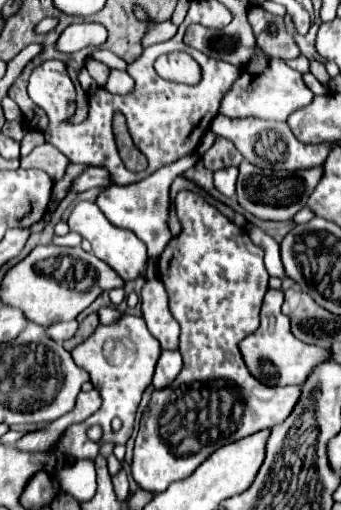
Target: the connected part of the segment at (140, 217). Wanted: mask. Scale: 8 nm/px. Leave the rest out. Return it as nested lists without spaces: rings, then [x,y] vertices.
[[[190,154],[184,156],[172,163],[172,166],[160,168],[156,170],[152,176],[144,178],[142,182],[136,182],[132,186],[108,186],[108,190],[102,190],[96,198],[96,206],[102,210],[102,214],[114,224],[120,226],[124,230],[132,230],[140,240],[146,242],[148,248],[148,260],[154,264],[160,256],[160,252],[164,250],[164,246],[168,244],[168,240],[172,238],[170,230],[168,230],[168,206],[170,206],[170,198],[168,198],[168,188],[172,184],[172,180],[178,174],[184,173],[196,164],[198,154]]]

